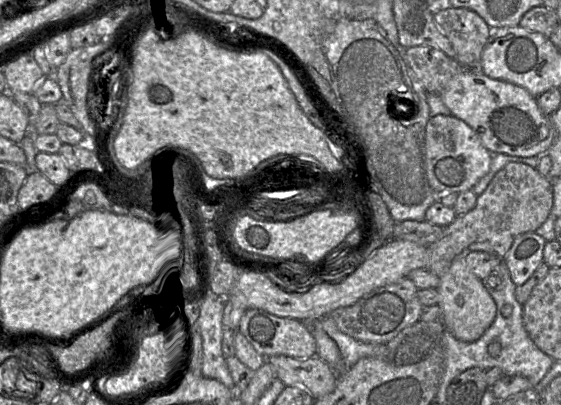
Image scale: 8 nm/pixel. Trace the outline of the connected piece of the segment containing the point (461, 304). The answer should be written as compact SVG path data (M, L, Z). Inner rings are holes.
M457 256L449 268L439 277L437 287L441 321L446 330L464 342L478 340L493 323L497 305L484 282L474 275L467 266L463 256Z

